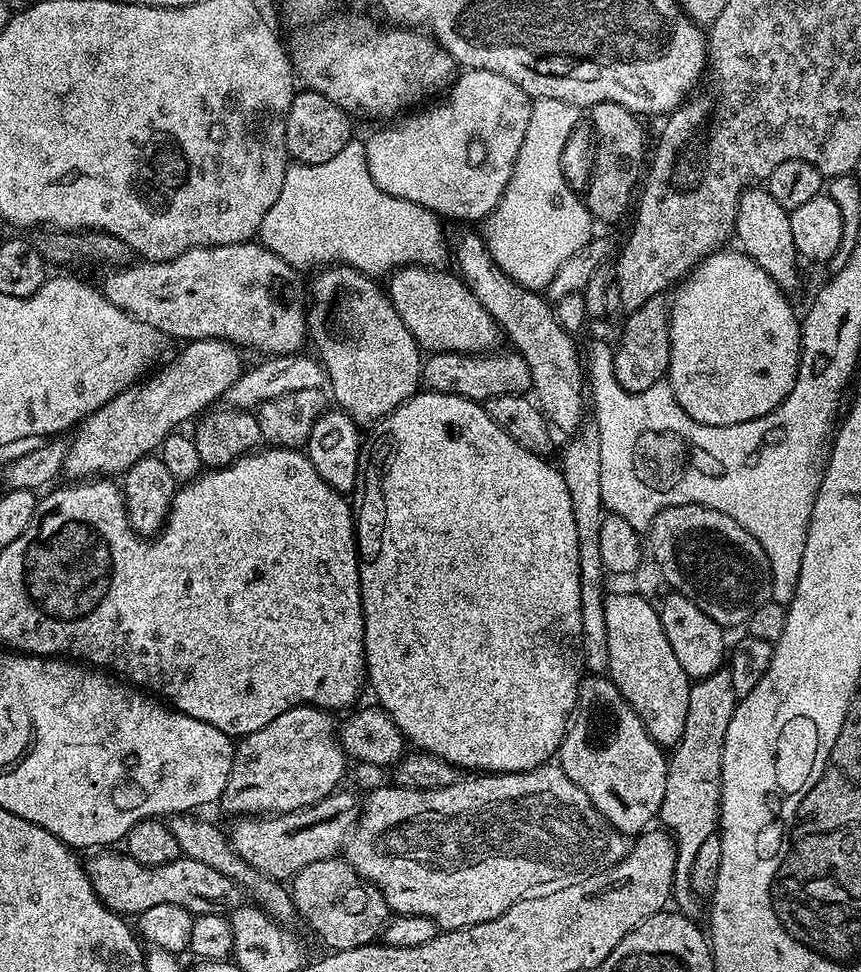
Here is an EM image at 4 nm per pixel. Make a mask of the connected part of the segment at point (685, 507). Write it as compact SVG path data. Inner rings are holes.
M683 504L670 506L662 510L654 518L646 533L646 548L656 559L662 575L668 579L668 588L681 592L694 606L701 608L714 622L718 622L725 629L731 630L747 625L748 620L758 610L758 606L772 600L772 563L766 558L766 550L734 518L722 514L718 510L710 510L706 506L697 504Z

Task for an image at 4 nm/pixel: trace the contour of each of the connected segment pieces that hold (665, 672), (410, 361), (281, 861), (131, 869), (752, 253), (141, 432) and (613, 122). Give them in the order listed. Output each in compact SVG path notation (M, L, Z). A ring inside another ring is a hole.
M609 591L604 598L606 610L606 650L608 651L609 680L615 684L622 698L634 710L634 714L640 716L642 726L650 734L655 744L665 750L676 747L676 743L682 738L682 726L686 726L686 706L690 706L690 690L692 684L678 663L678 657L674 655L670 642L666 642L666 634L662 630L660 614L655 603L651 604L644 596L636 592L612 592Z
M347 264L325 266L313 276L316 277L312 285L306 288L310 297L306 304L308 334L327 376L327 387L332 387L335 407L343 410L357 426L374 426L416 395L421 387L422 349L410 330L406 330L402 318L398 318L398 310L394 310L387 291L381 285L379 288L373 277L356 268L349 268Z
M337 790L326 799L310 805L308 808L299 808L293 812L282 812L279 814L248 814L238 821L232 832L230 839L232 848L245 860L254 870L258 870L262 875L270 877L272 880L281 882L291 881L293 876L302 870L302 866L310 866L310 862L322 862L331 860L343 849L350 833L355 829L359 818L361 805L358 803L358 796L355 791L344 792Z
M100 850L86 860L86 871L98 898L112 912L119 912L125 918L135 917L150 910L150 906L173 904L182 906L196 916L205 916L211 912L227 913L242 904L242 889L226 874L206 866L206 862L191 860L186 855L162 866L146 866L134 862L120 850ZM133 915L133 916L132 916Z
M749 187L740 196L736 211L735 239L740 239L739 247L745 256L749 256L758 267L766 270L778 287L791 290L800 280L796 269L798 253L794 246L794 234L790 231L790 212L783 208L763 187Z
M194 340L185 343L181 348L184 349L173 360L166 361L156 373L153 371L151 375L133 384L131 388L119 392L98 411L84 417L82 425L76 432L78 436L74 442L68 444L68 453L62 471L65 477L68 475L68 478L76 482L89 478L119 477L127 472L130 466L134 466L134 462L138 462L144 456L153 455L171 432L184 426L180 424L186 423L187 420L195 421L201 413L211 409L219 401L216 399L219 396L221 399L228 393L230 386L234 386L234 382L246 368L246 363L240 357L241 349L228 340Z
M602 102L593 104L592 132L596 135L596 153L592 156L592 173L588 176L588 196L586 203L588 213L593 221L612 224L623 218L628 206L634 202L632 187L637 187L646 168L646 152L644 156L644 128L641 117L626 110L626 106L618 106L618 102Z

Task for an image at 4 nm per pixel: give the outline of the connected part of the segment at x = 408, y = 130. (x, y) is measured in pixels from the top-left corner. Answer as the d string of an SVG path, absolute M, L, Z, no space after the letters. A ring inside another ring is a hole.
M477 68L461 71L439 102L405 115L400 118L405 120L363 141L370 178L378 190L428 208L441 218L453 216L456 220L483 221L496 209L510 182L531 109L529 96L514 86L514 82L502 78L502 74L490 74Z

